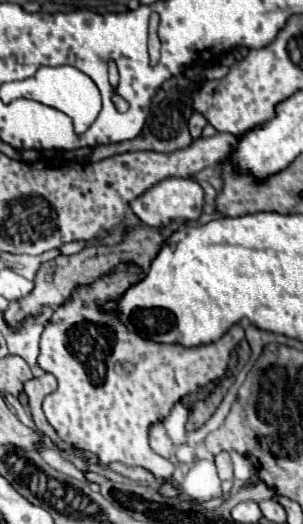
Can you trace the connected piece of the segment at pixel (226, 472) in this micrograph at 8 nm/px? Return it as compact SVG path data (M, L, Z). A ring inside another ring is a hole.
M221 452L214 458L215 465L217 465L217 471L219 471L219 477L221 479L233 479L233 463L231 457L227 452Z

